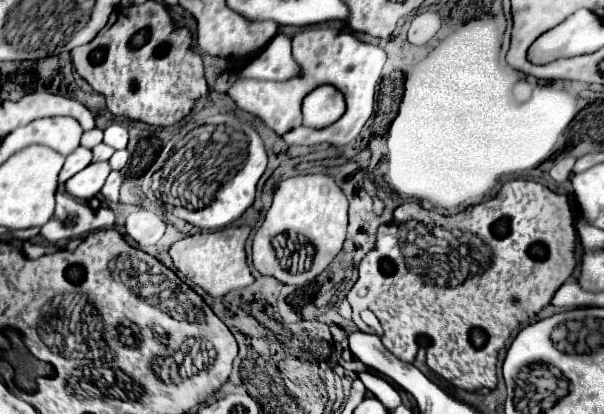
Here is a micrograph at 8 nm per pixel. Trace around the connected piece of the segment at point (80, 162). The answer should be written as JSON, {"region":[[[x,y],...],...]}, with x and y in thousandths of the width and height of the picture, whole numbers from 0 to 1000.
{"region":[[[129,353],[119,372],[113,372],[113,377],[109,377],[106,406],[103,406],[99,425],[96,425],[99,444],[106,444],[106,440],[109,440],[113,430],[119,430],[126,415],[139,411],[149,391],[152,391],[152,367],[149,367],[146,357],[139,357],[139,353]]]}

